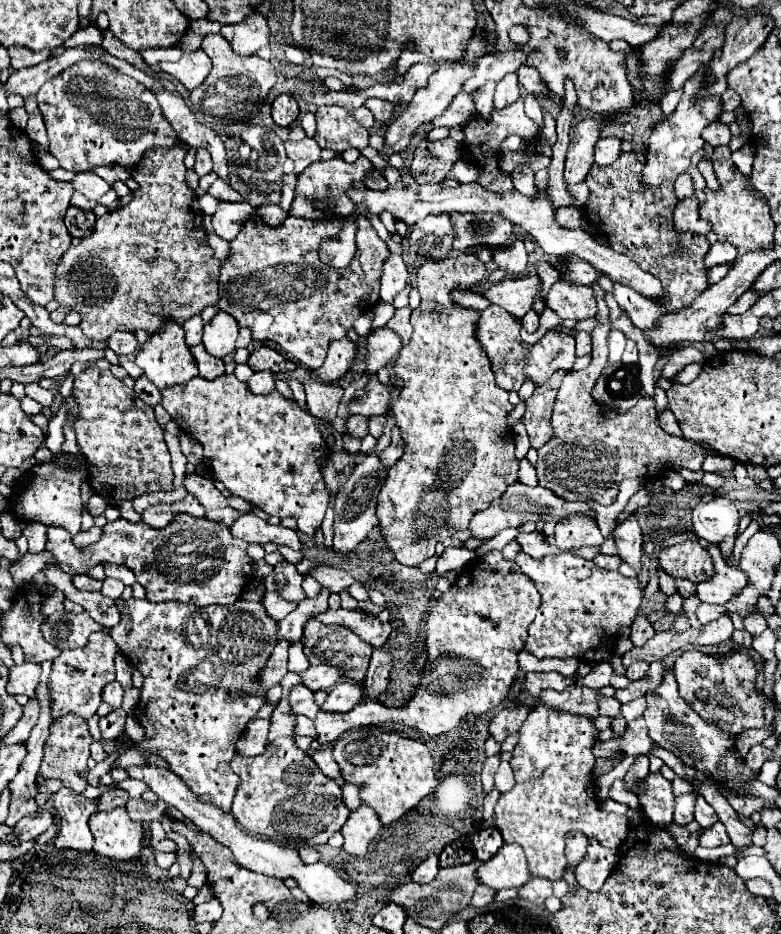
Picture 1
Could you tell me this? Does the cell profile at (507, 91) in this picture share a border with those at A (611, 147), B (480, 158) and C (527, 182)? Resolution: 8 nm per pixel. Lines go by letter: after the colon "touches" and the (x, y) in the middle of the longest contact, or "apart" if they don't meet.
A: apart
B: touches (509, 104)
C: apart

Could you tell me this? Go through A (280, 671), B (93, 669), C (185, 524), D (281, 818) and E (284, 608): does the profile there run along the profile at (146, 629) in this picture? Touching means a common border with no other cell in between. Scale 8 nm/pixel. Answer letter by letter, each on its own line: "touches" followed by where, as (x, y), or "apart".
A: touches (262, 667)
B: touches (114, 641)
C: touches (190, 605)
D: touches (238, 780)
E: touches (266, 613)

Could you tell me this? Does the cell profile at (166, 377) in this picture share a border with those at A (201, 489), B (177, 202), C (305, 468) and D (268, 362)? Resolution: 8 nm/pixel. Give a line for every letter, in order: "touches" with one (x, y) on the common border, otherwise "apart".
A: apart
B: touches (165, 320)
C: touches (179, 383)
D: apart

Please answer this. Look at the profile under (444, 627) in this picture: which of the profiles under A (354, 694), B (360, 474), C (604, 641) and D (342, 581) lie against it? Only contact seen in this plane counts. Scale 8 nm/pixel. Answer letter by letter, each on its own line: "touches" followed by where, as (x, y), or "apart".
A: touches (340, 711)
B: apart
C: touches (538, 594)
D: apart

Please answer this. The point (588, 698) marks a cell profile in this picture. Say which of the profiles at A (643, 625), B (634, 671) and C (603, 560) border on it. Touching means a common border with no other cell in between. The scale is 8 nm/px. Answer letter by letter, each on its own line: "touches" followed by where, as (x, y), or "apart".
A: apart
B: apart
C: apart

